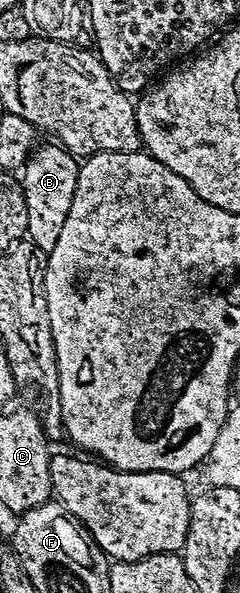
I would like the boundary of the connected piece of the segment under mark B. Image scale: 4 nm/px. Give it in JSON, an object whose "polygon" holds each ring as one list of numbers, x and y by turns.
{"polygon":[[49,141,46,147,38,146,30,154,20,172,21,188,27,197,27,239,40,251,47,253,55,249,55,241,59,241,63,221,67,221,67,212,71,209,71,197,75,197,78,166,78,156]]}

